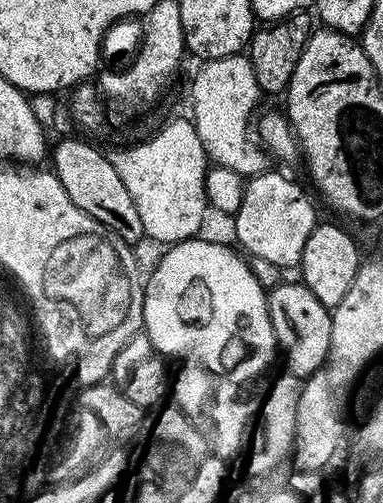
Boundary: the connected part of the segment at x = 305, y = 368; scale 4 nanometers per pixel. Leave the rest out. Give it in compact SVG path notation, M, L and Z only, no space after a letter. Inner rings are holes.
M303 281L284 282L277 282L273 286L277 287L267 292L270 325L276 334L276 346L287 370L297 380L303 381L321 370L325 366L324 362L329 362L332 354L332 311L322 305L322 301L314 297L314 293L310 293Z

